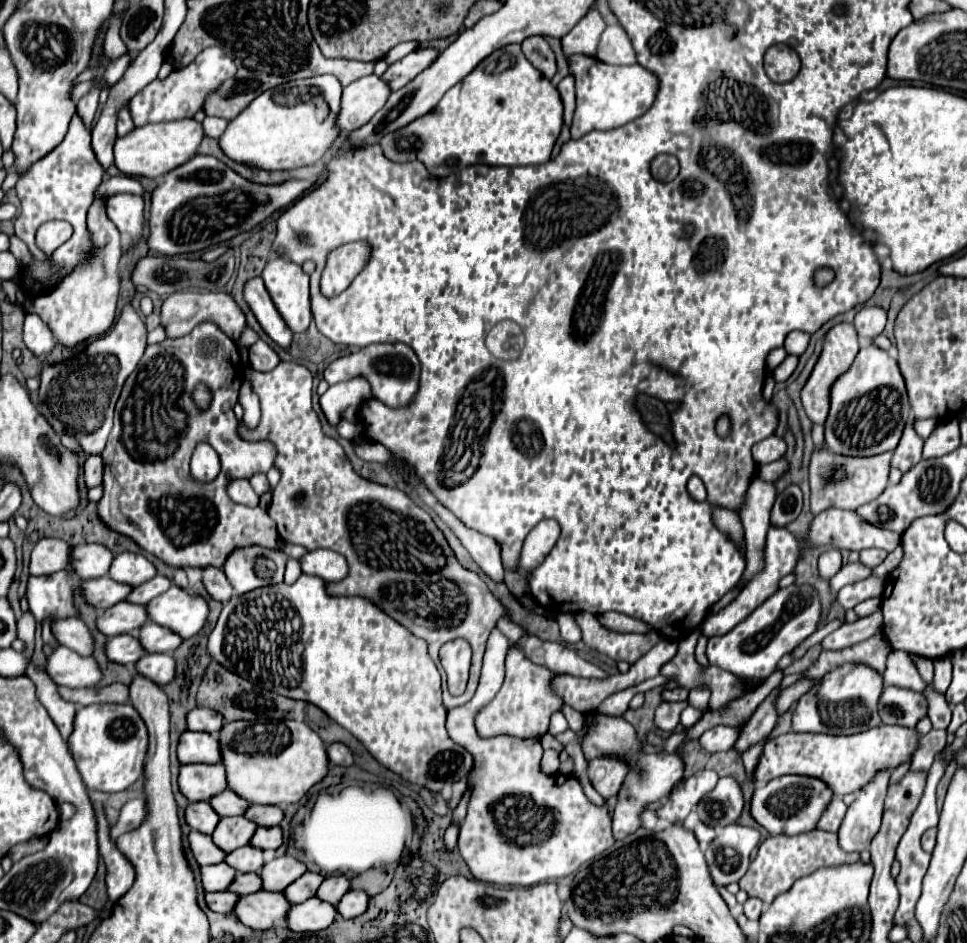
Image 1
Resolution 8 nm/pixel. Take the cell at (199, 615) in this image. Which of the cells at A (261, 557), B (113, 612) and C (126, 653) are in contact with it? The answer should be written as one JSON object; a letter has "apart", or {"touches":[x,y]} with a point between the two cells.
{"A":"apart","B":{"touches":[147,613]},"C":"apart"}

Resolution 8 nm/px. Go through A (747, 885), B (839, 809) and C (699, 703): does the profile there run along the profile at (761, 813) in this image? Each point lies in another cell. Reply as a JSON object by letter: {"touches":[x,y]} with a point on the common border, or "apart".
{"A":{"touches":[791,835]},"B":{"touches":[823,812]},"C":"apart"}

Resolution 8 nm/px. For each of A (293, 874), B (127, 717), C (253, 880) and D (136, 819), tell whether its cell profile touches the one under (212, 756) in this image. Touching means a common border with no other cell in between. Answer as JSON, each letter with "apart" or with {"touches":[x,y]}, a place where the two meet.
{"A":"apart","B":"apart","C":"apart","D":"apart"}

